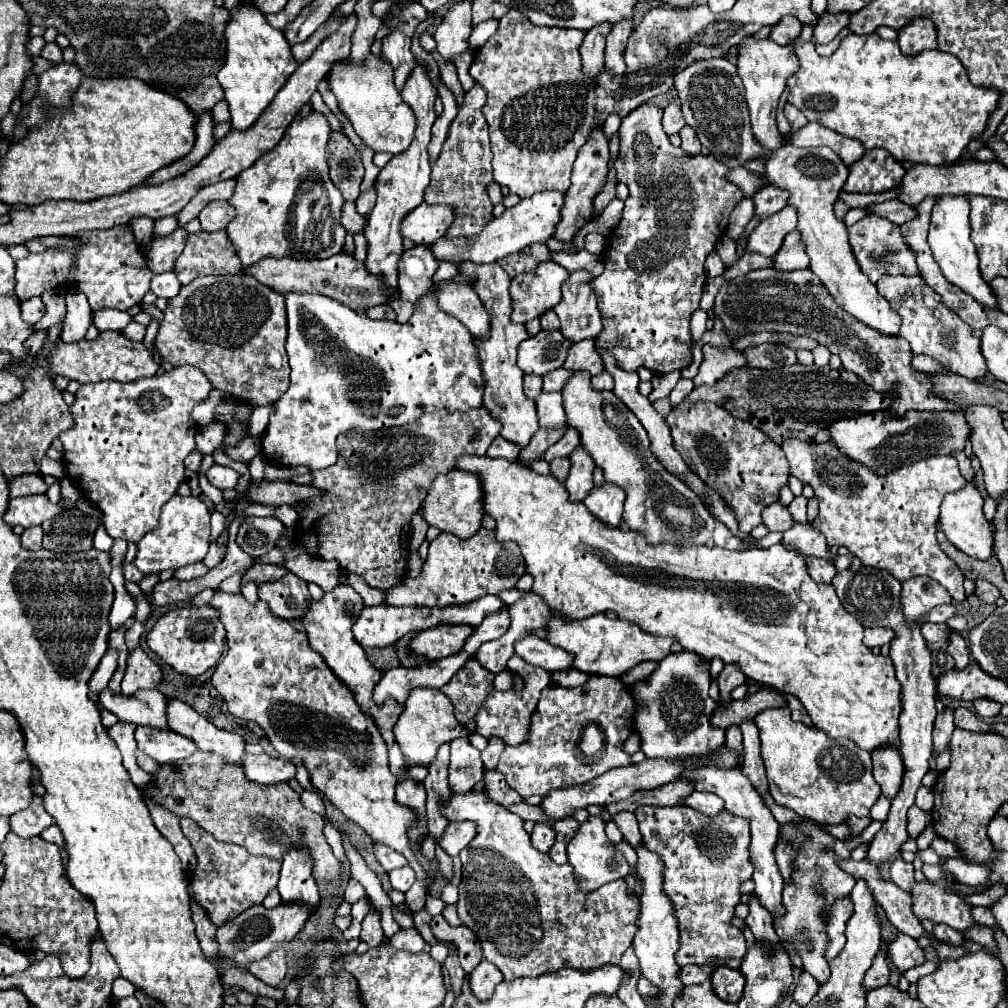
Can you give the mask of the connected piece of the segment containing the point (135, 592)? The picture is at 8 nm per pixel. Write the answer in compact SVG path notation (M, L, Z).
M126 581L125 586L135 599L136 611L134 617L145 624L151 614L151 608L145 598L143 591L139 588L139 586L137 586L136 583L130 581Z

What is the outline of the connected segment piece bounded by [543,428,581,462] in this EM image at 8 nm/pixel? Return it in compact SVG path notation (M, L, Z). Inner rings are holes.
M569 428L569 430L565 432L565 436L563 436L557 444L553 444L553 446L543 454L543 460L551 462L551 460L555 460L555 458L567 456L567 454L571 454L579 444L581 444L579 432L577 432L575 428Z

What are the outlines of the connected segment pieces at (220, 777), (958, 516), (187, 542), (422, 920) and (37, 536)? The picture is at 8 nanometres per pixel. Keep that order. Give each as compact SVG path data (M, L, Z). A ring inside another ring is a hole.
M197 750L193 756L181 762L161 764L161 768L153 774L153 782L141 792L145 800L165 806L179 818L195 820L217 840L245 846L251 854L283 858L289 848L305 844L315 858L313 876L317 886L341 886L339 860L333 856L331 846L323 836L323 818L305 810L305 806L301 806L299 794L287 782L271 786L249 782L241 766L233 766L233 762L217 758L217 754L205 754Z
M967 484L963 490L947 494L941 504L939 520L941 520L941 528L945 536L955 548L959 548L961 552L977 560L987 560L993 556L993 526L983 516L983 496L979 494L977 488Z
M175 494L161 512L159 518L159 526L145 534L141 538L141 542L137 544L139 554L135 558L135 566L143 572L143 574L151 574L151 572L163 572L167 568L181 568L181 566L189 566L195 562L201 562L209 550L209 510L207 506L193 496L179 496Z
M425 909L414 914L413 916L415 928L419 931L425 942L433 946L438 942L438 940L434 937L433 932L431 930L431 920L432 916Z
M41 526L27 528L27 530L23 532L23 536L21 536L23 546L29 548L29 550L37 550L37 548L41 548L41 540L43 540L43 530L41 530Z

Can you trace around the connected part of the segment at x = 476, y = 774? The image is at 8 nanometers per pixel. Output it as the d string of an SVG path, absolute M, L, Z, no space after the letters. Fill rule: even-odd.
M455 738L451 742L451 764L449 764L449 788L457 794L473 790L483 778L481 752L469 744L467 738Z

